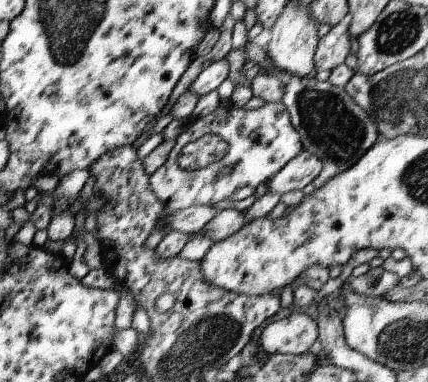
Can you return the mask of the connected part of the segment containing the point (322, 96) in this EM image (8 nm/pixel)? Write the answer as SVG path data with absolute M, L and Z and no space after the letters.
M236 21L232 27L232 49L244 47L248 61L256 61L262 71L272 71L284 83L282 103L290 115L292 127L294 127L294 131L298 131L304 151L310 151L312 155L316 155L322 161L320 175L308 187L302 189L304 197L306 197L312 191L320 189L334 175L340 175L342 171L350 169L380 139L378 125L374 119L368 117L366 111L362 111L362 107L358 107L358 103L354 103L354 99L346 93L346 89L334 87L328 81L318 83L318 81L314 81L314 77L294 77L294 75L286 75L286 73L276 71L272 61L268 59L266 51L252 45L252 41L248 43L246 33L248 31L244 29L244 23Z

